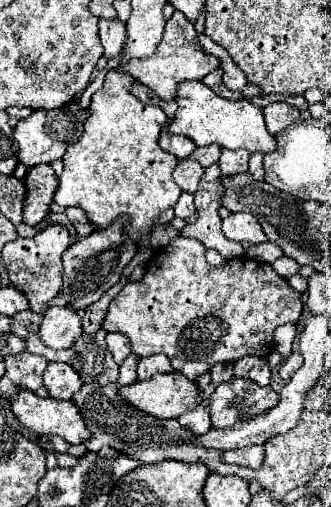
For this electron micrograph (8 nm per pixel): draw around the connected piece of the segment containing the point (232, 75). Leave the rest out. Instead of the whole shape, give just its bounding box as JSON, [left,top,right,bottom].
[221,58,249,90]

